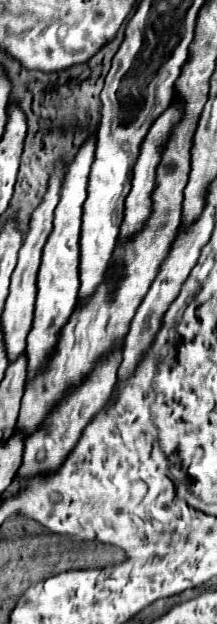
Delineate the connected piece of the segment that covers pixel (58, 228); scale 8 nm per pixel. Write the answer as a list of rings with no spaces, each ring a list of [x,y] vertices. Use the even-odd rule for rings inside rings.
[[[89,136],[73,164],[69,166],[69,172],[65,176],[63,182],[63,190],[61,190],[61,200],[55,208],[55,222],[53,222],[53,232],[47,238],[47,244],[43,248],[43,258],[41,258],[41,268],[39,268],[39,276],[37,276],[37,302],[35,302],[35,318],[33,318],[33,328],[29,332],[27,338],[27,364],[29,364],[29,374],[27,378],[31,378],[31,374],[37,374],[37,366],[41,366],[41,362],[45,362],[45,354],[49,354],[49,350],[53,348],[53,342],[57,342],[57,330],[61,330],[61,324],[67,322],[69,314],[73,312],[75,304],[77,304],[77,294],[79,294],[79,240],[81,240],[81,216],[83,216],[83,202],[87,198],[87,182],[89,182],[89,172],[91,172],[91,164],[95,160],[95,136]]]

